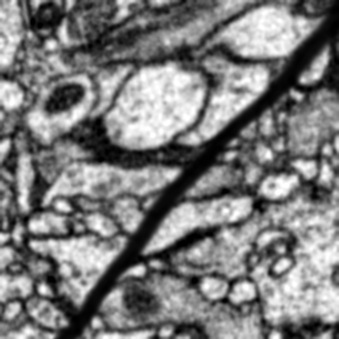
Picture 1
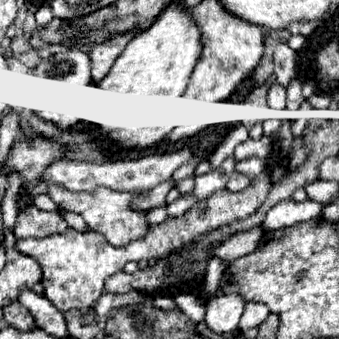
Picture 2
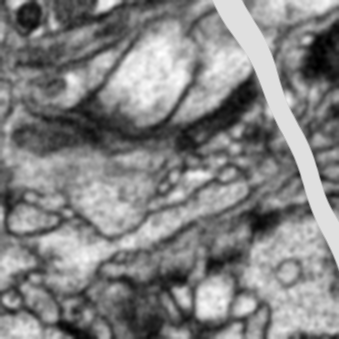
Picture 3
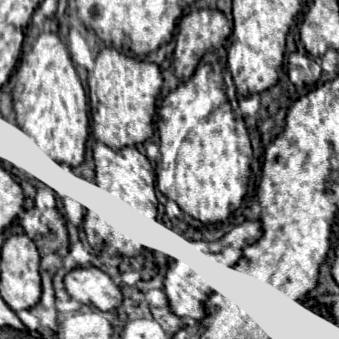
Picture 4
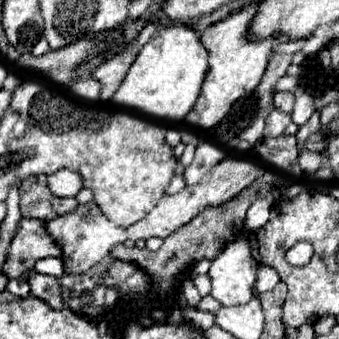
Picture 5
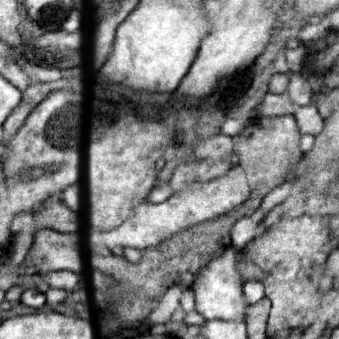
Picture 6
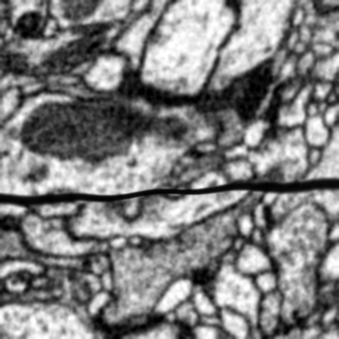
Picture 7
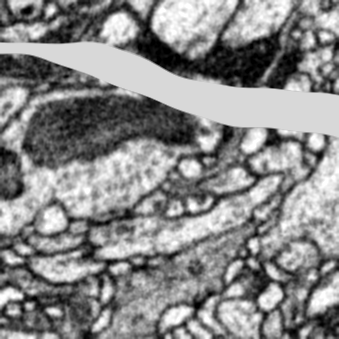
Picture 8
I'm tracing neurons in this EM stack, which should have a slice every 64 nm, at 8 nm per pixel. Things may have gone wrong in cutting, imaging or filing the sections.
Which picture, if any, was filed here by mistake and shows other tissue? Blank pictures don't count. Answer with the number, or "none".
4

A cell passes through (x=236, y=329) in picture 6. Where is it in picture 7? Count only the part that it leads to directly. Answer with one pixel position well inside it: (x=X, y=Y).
(x=234, y=325)

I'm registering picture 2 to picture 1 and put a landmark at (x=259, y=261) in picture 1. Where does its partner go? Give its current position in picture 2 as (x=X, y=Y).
(x=271, y=282)

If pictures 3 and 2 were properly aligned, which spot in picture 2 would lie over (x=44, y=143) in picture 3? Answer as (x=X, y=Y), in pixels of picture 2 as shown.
(x=54, y=149)

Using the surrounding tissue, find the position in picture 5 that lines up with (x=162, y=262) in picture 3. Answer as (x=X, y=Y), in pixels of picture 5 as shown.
(x=177, y=244)

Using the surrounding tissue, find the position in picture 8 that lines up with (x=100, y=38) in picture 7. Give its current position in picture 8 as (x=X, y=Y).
(x=102, y=7)

